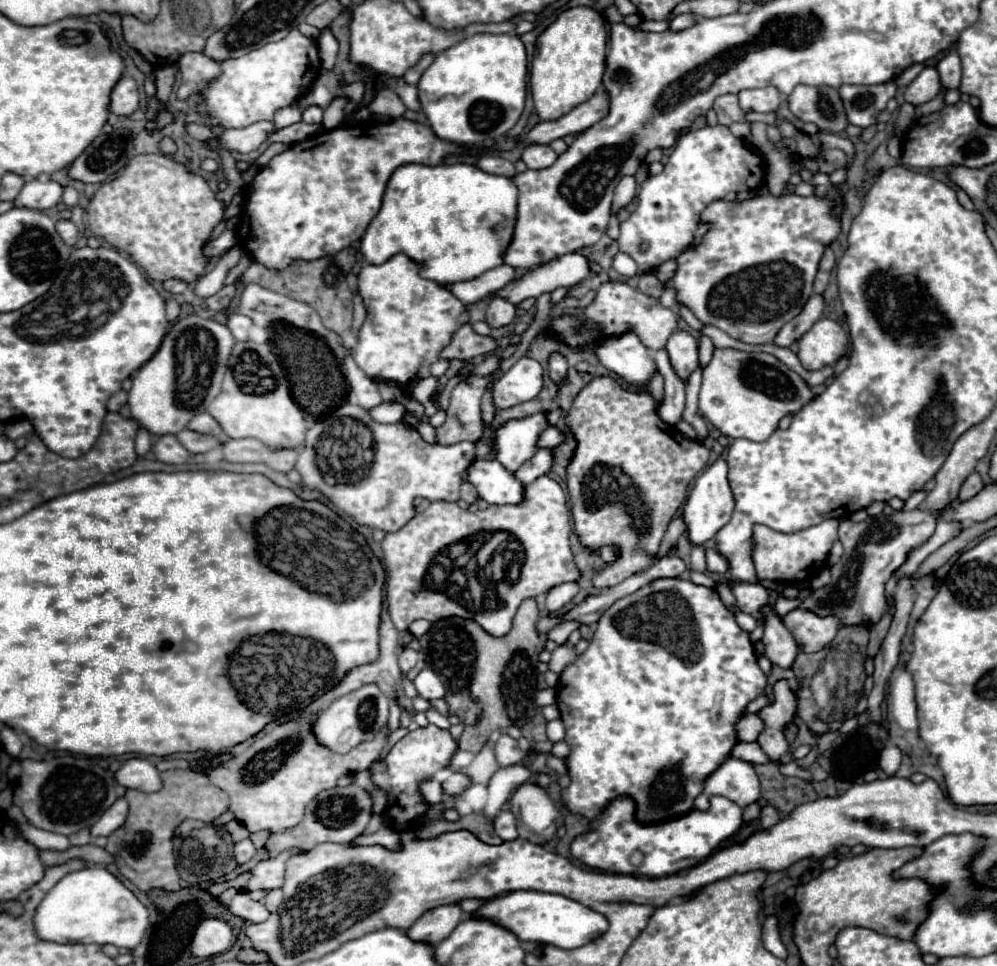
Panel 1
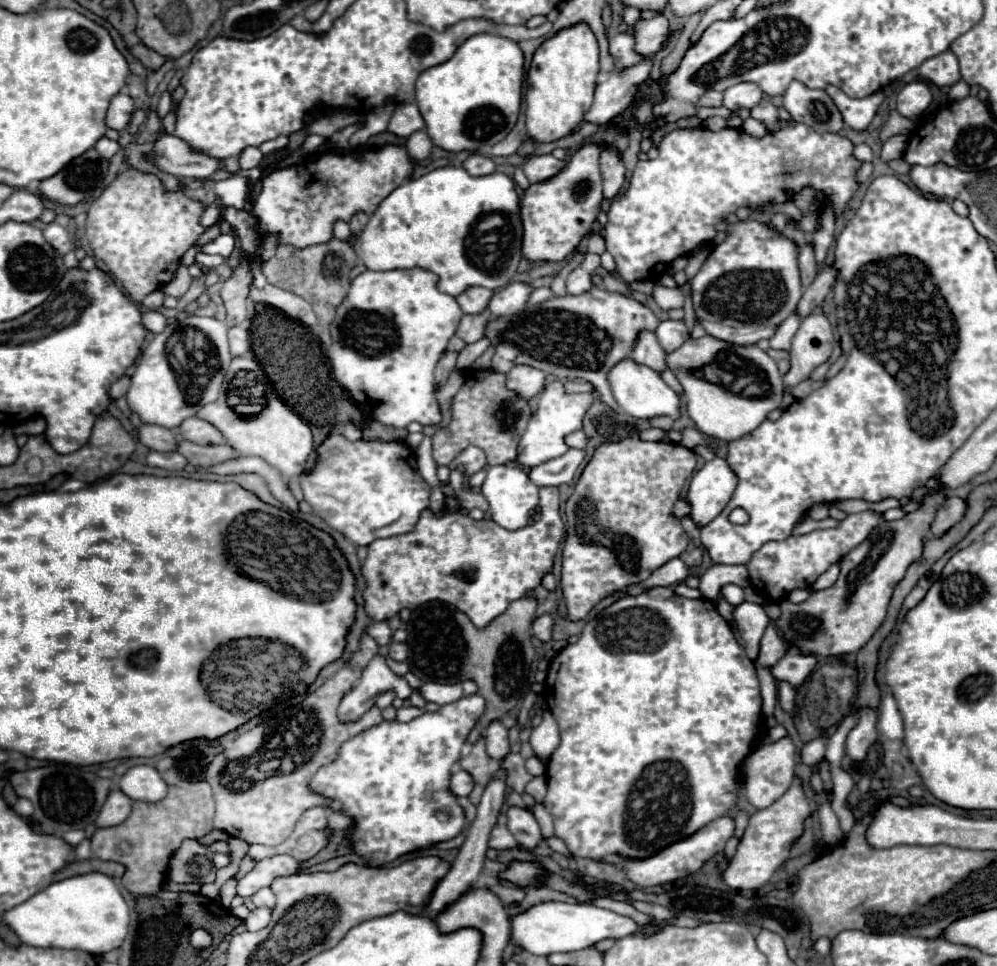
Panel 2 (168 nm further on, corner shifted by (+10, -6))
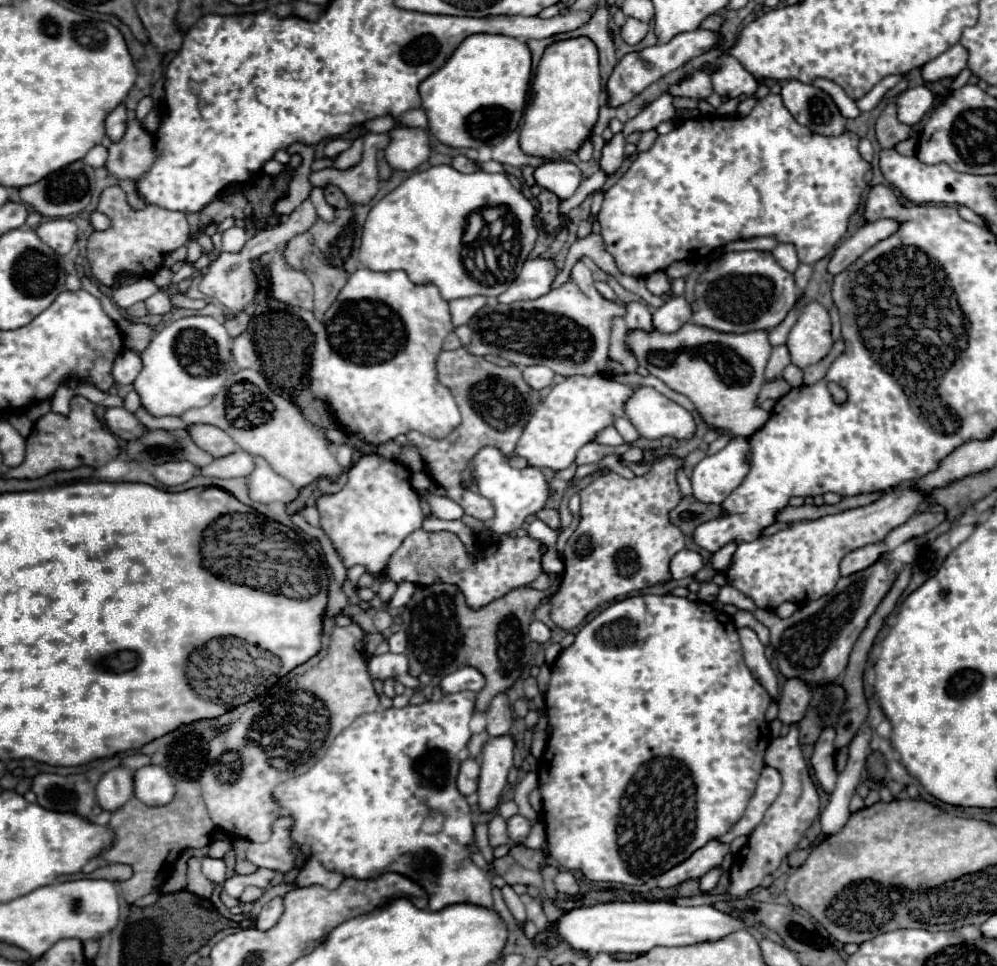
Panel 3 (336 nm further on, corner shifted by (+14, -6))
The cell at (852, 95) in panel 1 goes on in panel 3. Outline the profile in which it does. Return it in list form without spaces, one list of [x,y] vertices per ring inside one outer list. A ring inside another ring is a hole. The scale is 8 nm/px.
[[[817,79],[817,81],[813,81],[813,85],[817,85],[819,89],[823,89],[825,93],[831,95],[831,99],[835,101],[835,105],[839,107],[839,111],[841,111],[841,115],[845,119],[857,119],[861,115],[857,103],[853,99],[849,99],[847,93],[841,87],[837,87],[833,81],[829,81],[829,79]]]

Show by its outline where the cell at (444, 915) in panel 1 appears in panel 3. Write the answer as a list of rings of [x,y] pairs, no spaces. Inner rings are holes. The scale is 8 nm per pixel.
[[[509,735],[495,737],[485,743],[479,775],[479,809],[491,813],[499,805],[499,797],[507,785],[507,773],[513,765],[513,741]]]

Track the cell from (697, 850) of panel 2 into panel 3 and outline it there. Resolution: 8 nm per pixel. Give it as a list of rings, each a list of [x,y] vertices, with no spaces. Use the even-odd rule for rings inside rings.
[[[711,839],[707,845],[697,849],[689,859],[675,865],[673,869],[661,873],[659,877],[655,877],[655,881],[659,887],[667,889],[667,887],[675,887],[675,885],[683,883],[685,879],[703,877],[711,867],[721,865],[725,853],[729,853],[729,845],[721,843],[719,839]]]

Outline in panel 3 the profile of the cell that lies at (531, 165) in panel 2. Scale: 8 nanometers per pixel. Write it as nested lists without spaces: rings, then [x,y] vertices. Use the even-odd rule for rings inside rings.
[[[553,159],[535,169],[535,183],[543,189],[553,191],[561,199],[569,199],[579,183],[581,183],[581,171],[577,165],[565,159]]]

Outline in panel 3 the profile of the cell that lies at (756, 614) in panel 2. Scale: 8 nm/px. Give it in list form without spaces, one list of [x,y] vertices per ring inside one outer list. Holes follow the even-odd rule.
[[[741,627],[739,629],[739,639],[741,639],[741,649],[745,655],[745,665],[749,667],[749,671],[757,677],[757,681],[761,681],[761,685],[765,685],[767,693],[777,699],[779,697],[779,687],[777,687],[777,677],[765,657],[765,647],[761,645],[759,637],[755,635],[753,629],[749,627]]]

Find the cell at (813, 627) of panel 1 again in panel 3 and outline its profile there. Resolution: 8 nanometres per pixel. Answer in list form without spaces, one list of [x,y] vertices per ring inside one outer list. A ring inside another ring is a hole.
[[[787,679],[783,683],[777,719],[785,725],[799,723],[809,705],[809,699],[811,699],[811,689],[805,679]]]

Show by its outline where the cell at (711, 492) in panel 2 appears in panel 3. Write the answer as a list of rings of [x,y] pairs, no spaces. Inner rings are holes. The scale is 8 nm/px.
[[[735,437],[715,455],[697,463],[691,475],[693,497],[701,503],[723,503],[747,475],[749,445],[745,437]]]

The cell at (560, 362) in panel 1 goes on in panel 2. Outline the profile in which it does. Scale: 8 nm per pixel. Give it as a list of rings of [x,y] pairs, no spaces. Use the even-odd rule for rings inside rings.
[[[553,381],[545,387],[539,399],[539,409],[533,413],[527,431],[523,433],[523,439],[519,441],[519,459],[517,463],[521,467],[535,467],[545,461],[561,457],[569,445],[565,443],[565,437],[569,433],[583,429],[585,411],[591,407],[593,395],[591,393],[567,393],[565,385],[561,381]]]

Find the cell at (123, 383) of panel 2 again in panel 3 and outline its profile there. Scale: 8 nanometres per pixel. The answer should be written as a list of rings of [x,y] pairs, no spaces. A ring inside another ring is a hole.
[[[123,351],[113,365],[113,381],[119,385],[129,385],[141,371],[141,357],[133,351]]]

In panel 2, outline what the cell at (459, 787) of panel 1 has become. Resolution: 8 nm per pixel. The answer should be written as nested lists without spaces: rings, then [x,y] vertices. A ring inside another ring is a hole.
[[[457,771],[453,777],[451,777],[451,791],[459,797],[467,797],[471,791],[473,791],[473,777],[467,773],[467,771]]]

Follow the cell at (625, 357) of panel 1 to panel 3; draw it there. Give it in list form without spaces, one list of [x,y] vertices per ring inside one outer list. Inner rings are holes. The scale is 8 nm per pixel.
[[[637,387],[633,391],[633,395],[625,401],[623,411],[629,417],[629,421],[637,427],[639,435],[643,435],[647,439],[661,439],[665,435],[669,435],[673,439],[687,439],[695,431],[693,415],[687,409],[683,409],[681,405],[677,405],[675,401],[671,401],[665,395],[661,395],[659,391],[655,391],[653,387]]]

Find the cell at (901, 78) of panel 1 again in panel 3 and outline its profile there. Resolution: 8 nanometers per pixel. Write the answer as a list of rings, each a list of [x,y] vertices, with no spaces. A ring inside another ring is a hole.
[[[957,43],[953,47],[949,47],[945,53],[941,53],[939,57],[931,59],[929,63],[925,63],[921,67],[921,77],[925,81],[941,81],[941,79],[953,79],[959,75],[961,69],[965,69],[967,65],[967,53],[965,49]]]

